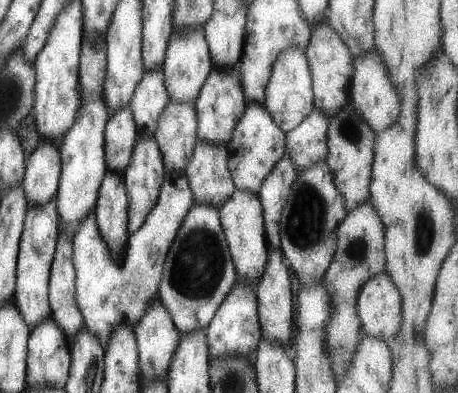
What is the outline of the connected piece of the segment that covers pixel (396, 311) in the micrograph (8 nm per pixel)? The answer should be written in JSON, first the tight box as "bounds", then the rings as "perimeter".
{"bounds":[355,270,401,342],"perimeter":[[[384,270],[369,277],[359,288],[355,311],[361,332],[383,342],[401,328],[400,295]]]}

